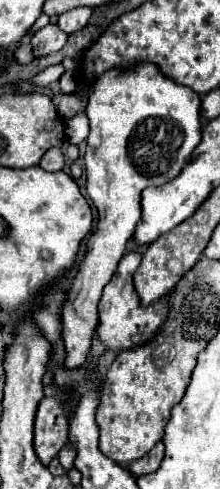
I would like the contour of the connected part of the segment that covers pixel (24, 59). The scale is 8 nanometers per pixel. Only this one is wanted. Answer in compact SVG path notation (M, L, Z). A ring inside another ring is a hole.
M24 41L24 43L16 49L16 61L18 61L20 65L28 65L32 59L34 59L34 57L32 57L32 47Z

